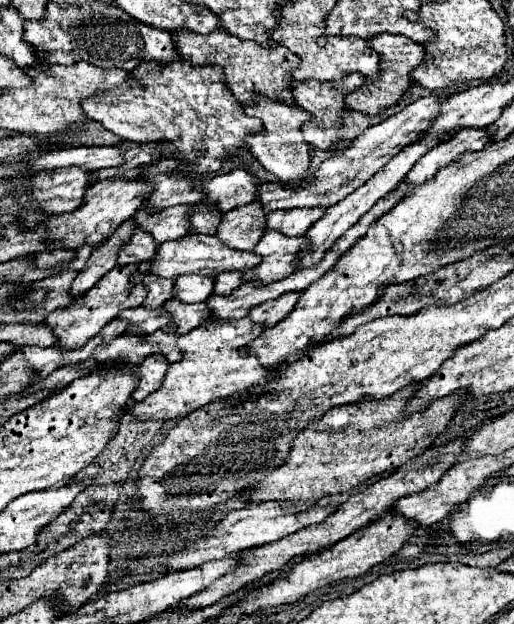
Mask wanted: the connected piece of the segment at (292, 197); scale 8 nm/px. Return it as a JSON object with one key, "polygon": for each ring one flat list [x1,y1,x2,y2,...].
{"polygon":[[434,95,418,99,416,103,408,105,406,109,402,109,398,115,392,115,386,121,366,129,344,153,338,153,338,155,330,157,328,161,324,161,319,170,313,174,313,177,315,177,313,182,310,183,310,187,306,187,302,191,296,191,292,187,282,187,282,185,274,185,274,183,262,183,258,187,256,201,264,205,266,213,270,213,274,209,319,206,327,208,336,204,355,191,358,185,366,183,366,179,370,179,380,167,384,167,390,157,394,157,408,143,412,143,412,139,418,137,418,133,422,129,426,129,426,125,430,125,430,117,434,117,438,113,438,105,440,105,440,99,434,97]]}

